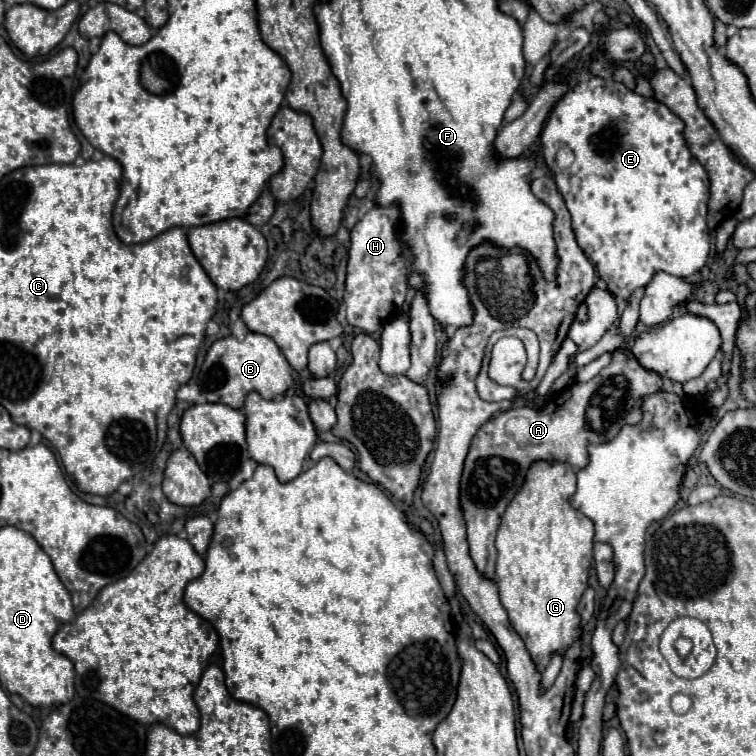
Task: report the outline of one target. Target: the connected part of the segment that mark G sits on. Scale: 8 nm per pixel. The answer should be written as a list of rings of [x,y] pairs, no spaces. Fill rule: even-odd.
[[[536,460],[530,464],[526,478],[510,500],[498,534],[496,534],[496,582],[500,590],[500,602],[510,616],[510,624],[516,628],[520,638],[524,640],[530,656],[534,658],[538,670],[542,672],[552,654],[564,654],[574,638],[580,636],[580,616],[576,614],[576,604],[582,592],[588,586],[588,572],[592,564],[592,538],[594,526],[592,522],[576,512],[568,498],[576,490],[576,472],[568,462],[558,460]]]

